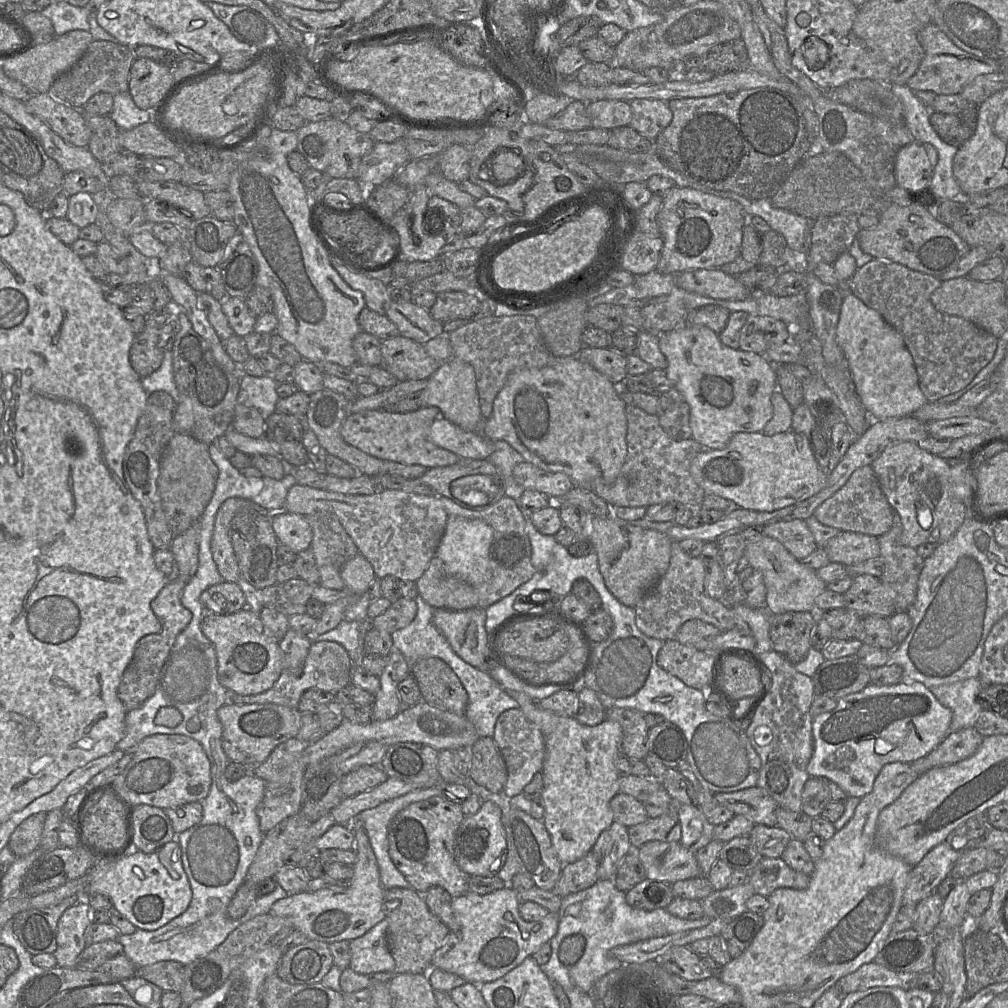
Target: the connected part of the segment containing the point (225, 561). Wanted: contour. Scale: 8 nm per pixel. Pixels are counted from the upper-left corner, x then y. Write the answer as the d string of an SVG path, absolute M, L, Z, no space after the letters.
M240 497L226 499L219 507L212 532L210 547L218 571L226 582L240 579L239 565L229 536L232 518L241 510L265 511L256 503Z

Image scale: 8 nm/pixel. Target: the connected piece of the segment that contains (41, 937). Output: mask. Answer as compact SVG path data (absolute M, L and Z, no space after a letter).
M70 896L53 906L20 911L11 921L13 932L30 954L54 953L59 918L78 900Z

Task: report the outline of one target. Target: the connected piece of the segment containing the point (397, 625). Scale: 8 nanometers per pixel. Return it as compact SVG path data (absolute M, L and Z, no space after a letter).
M399 598L381 615L369 620L369 626L392 634L408 626L417 614L417 603L414 599Z

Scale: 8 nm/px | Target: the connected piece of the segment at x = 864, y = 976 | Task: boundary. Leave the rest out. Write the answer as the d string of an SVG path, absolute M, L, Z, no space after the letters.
M872 961L863 964L853 973L840 978L835 987L844 995L873 987L898 987L903 990L917 988L919 973L896 972Z

